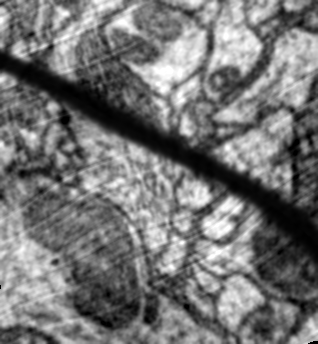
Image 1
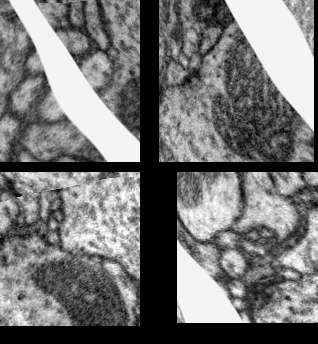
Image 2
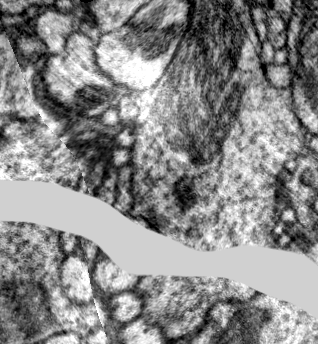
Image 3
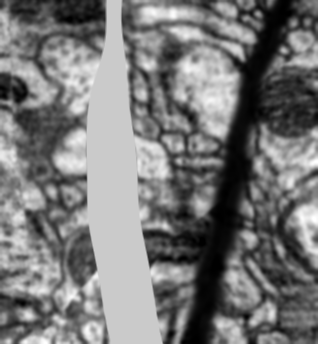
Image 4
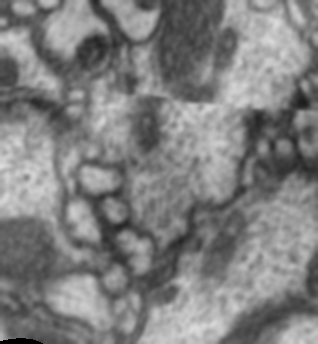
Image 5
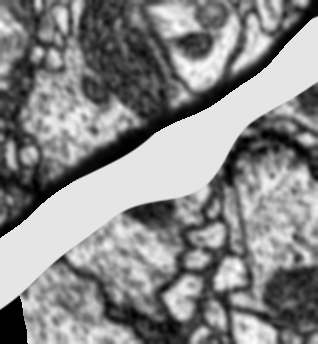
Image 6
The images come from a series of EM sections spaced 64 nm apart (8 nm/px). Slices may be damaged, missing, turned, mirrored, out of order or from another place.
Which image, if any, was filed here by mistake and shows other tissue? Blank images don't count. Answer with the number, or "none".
4

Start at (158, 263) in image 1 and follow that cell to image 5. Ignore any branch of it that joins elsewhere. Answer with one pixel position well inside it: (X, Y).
(138, 253)

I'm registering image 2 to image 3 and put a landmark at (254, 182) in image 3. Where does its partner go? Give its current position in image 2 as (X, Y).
(33, 186)

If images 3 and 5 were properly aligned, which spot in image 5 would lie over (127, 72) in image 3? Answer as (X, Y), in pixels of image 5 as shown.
(126, 17)

